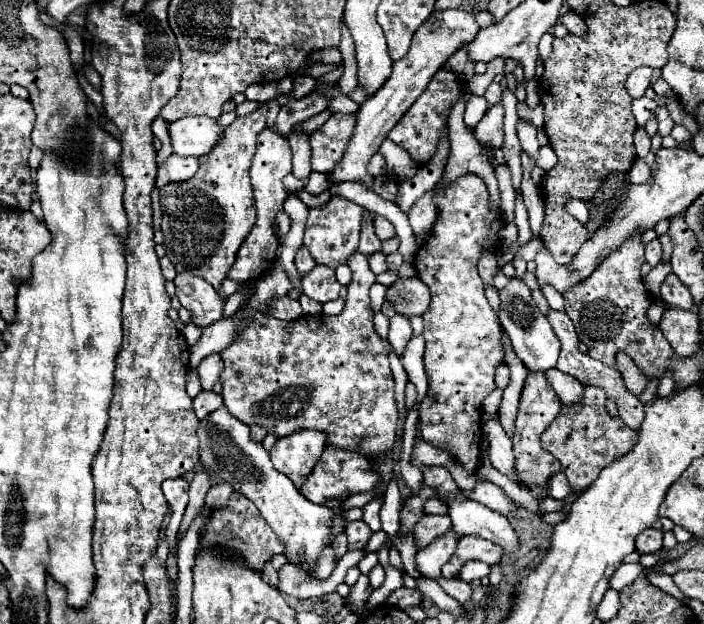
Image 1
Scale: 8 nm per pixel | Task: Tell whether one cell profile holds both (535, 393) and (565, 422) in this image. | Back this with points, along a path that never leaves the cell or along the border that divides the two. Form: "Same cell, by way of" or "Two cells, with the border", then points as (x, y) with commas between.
Two cells, with the border (562, 471), (561, 463), (557, 458), (541, 446), (540, 437), (559, 415), (564, 405)

